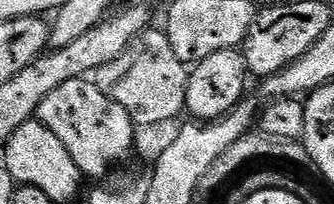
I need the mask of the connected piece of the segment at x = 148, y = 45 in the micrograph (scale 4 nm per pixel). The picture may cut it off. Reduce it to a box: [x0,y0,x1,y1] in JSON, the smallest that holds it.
[96,30,190,128]

